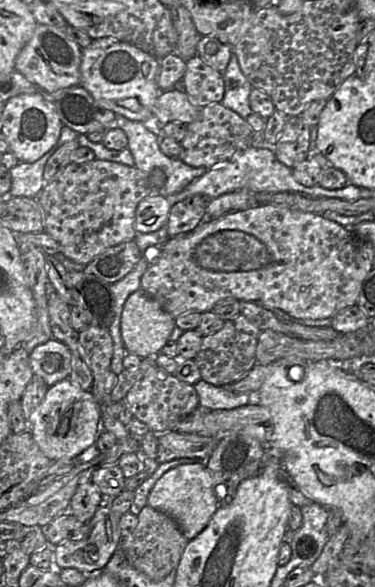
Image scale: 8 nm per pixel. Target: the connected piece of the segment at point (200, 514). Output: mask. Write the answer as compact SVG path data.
M199 463L179 465L165 472L151 489L147 505L170 515L186 538L191 540L204 530L220 503L210 472Z

